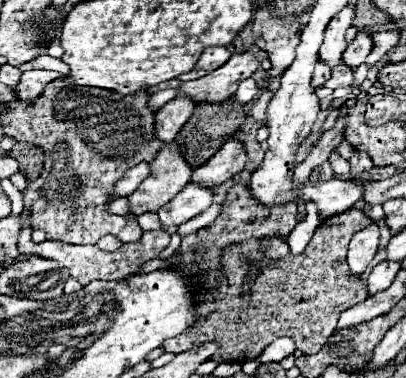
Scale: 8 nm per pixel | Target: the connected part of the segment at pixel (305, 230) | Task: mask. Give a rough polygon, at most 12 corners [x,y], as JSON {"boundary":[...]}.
{"boundary":[[314,204],[306,206],[304,222],[298,222],[288,246],[300,252],[310,242],[314,228],[320,226],[320,216]]}

